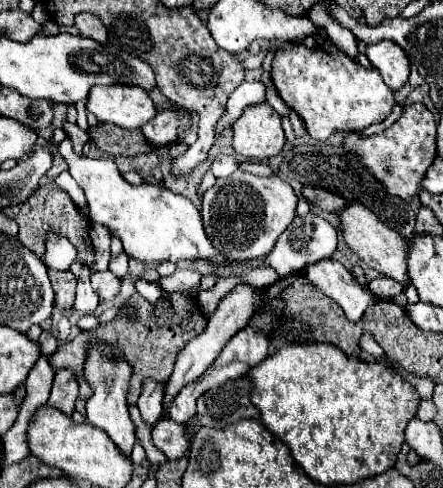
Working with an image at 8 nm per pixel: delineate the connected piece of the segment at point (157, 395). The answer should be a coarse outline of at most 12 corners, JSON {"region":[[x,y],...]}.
{"region":[[146,381],[138,409],[148,425],[162,415],[164,385]]}

